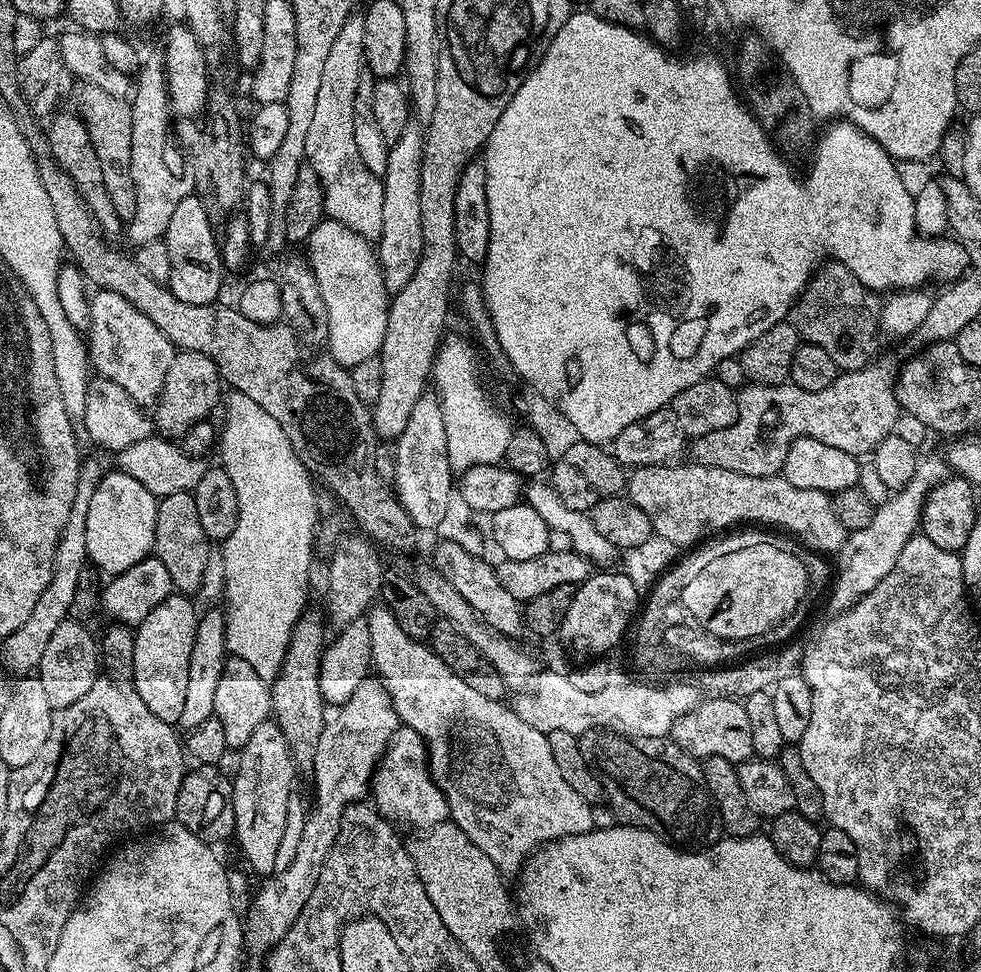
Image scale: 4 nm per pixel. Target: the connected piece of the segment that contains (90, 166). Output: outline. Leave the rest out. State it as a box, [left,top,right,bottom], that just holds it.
[46,110,122,238]

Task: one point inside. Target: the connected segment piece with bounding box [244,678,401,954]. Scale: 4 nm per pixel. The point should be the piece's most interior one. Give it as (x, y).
(352, 745)

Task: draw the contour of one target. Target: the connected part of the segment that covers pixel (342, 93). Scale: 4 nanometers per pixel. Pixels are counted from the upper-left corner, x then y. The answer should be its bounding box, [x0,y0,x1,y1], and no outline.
[306,14,384,242]

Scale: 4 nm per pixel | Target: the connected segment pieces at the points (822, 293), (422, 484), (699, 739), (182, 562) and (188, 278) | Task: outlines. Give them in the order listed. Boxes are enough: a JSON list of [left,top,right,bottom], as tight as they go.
[[790,266,882,372],[394,394,454,529],[670,696,754,765],[154,492,210,594],[163,195,226,306]]

